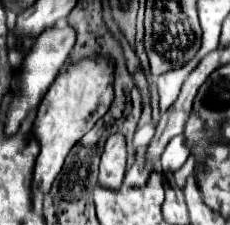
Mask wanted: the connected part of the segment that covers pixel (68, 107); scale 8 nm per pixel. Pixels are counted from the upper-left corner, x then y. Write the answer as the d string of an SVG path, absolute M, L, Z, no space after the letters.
M80 60L76 64L70 64L66 72L62 72L46 96L42 98L34 124L28 132L32 140L38 142L40 154L34 162L34 180L32 180L32 196L36 196L36 190L46 196L62 170L62 164L72 150L72 146L100 120L106 110L110 108L110 102L114 98L112 92L112 78L110 78L110 62L86 62Z

